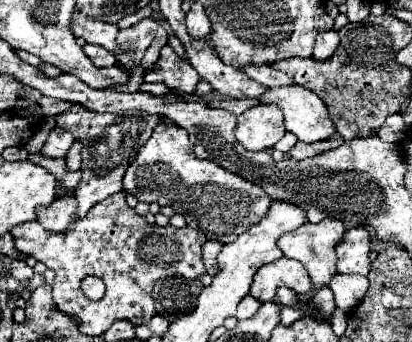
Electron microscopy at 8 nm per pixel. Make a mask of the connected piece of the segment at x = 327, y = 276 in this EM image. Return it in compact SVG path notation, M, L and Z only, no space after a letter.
M326 218L318 224L302 224L298 230L294 232L288 232L284 234L282 238L278 238L278 248L284 252L286 258L294 258L298 262L302 262L308 272L310 272L310 278L312 278L312 290L306 292L306 294L298 294L298 302L310 302L310 298L316 296L316 292L324 286L330 284L330 280L338 274L336 270L336 244L340 242L342 234L346 232L344 224L338 222L338 220L332 220L332 218Z

